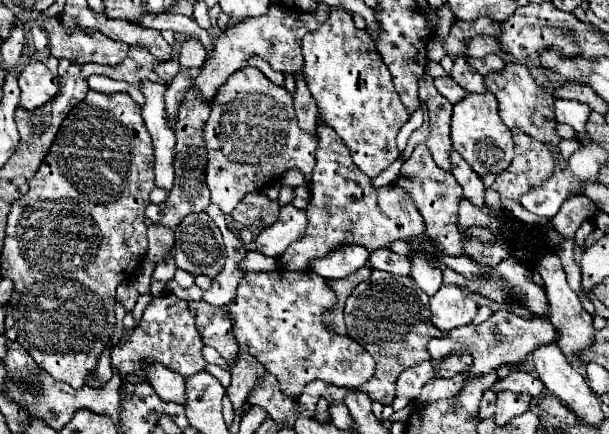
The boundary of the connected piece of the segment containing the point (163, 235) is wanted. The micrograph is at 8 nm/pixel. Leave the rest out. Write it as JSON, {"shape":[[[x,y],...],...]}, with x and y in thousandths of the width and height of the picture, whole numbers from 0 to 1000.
{"shape":[[[248,518],[241,532],[245,546],[245,574],[241,574],[241,601],[271,601],[274,588],[281,588],[284,574],[284,528],[271,518]]]}

